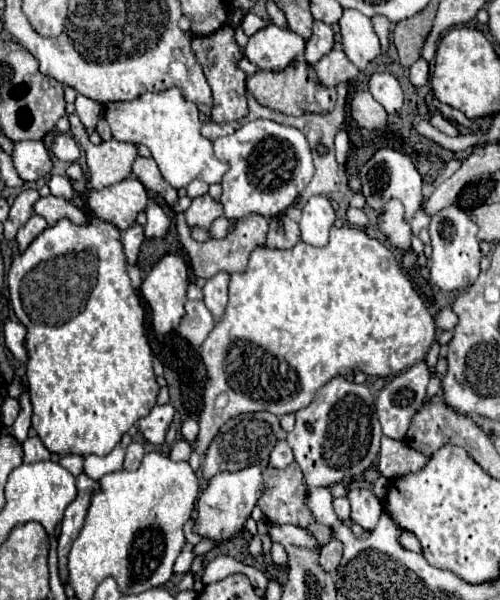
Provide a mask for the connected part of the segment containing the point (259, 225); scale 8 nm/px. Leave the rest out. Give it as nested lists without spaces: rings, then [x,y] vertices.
[[[184,214],[176,216],[178,222],[178,234],[180,234],[180,242],[186,248],[186,252],[190,254],[190,262],[192,262],[192,270],[198,278],[212,278],[218,272],[242,272],[246,268],[248,256],[254,248],[262,246],[266,242],[266,232],[268,232],[268,218],[260,216],[260,214],[248,214],[244,218],[238,218],[234,224],[234,230],[222,238],[222,240],[208,240],[208,242],[196,242],[190,236],[190,228],[184,220]]]

